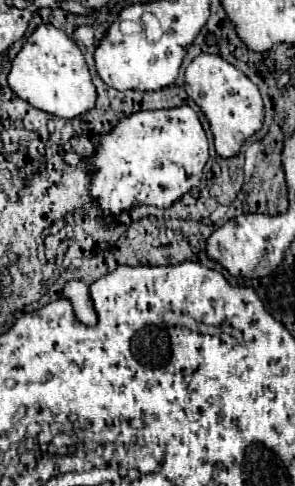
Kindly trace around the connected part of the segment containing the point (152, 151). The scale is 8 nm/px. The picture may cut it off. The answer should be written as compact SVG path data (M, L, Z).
M180 105L180 107L174 107L174 109L160 109L160 111L140 111L140 113L134 113L134 115L130 115L130 117L120 119L120 123L118 123L108 135L98 135L98 139L100 139L100 147L98 147L96 155L90 157L90 159L86 159L88 169L94 171L94 175L92 175L92 185L90 185L90 195L92 195L92 197L98 197L100 209L102 209L106 215L110 215L110 217L116 215L116 213L120 213L120 211L128 211L128 209L132 209L134 205L142 205L142 203L144 203L144 205L154 205L154 207L170 207L170 205L176 203L184 193L188 193L192 187L196 187L196 185L200 183L200 175L202 175L204 165L206 165L206 161L208 161L208 157L210 157L210 151L208 151L208 137L206 137L204 129L202 129L202 123L200 123L196 111L194 111L192 107L188 107L188 105Z

